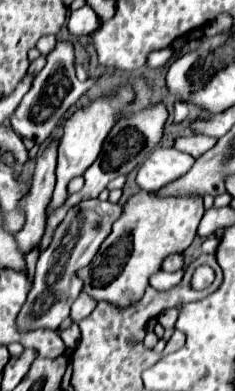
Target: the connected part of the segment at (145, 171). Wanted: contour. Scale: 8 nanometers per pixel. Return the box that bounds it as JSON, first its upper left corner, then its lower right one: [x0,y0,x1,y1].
[137,148,195,190]

